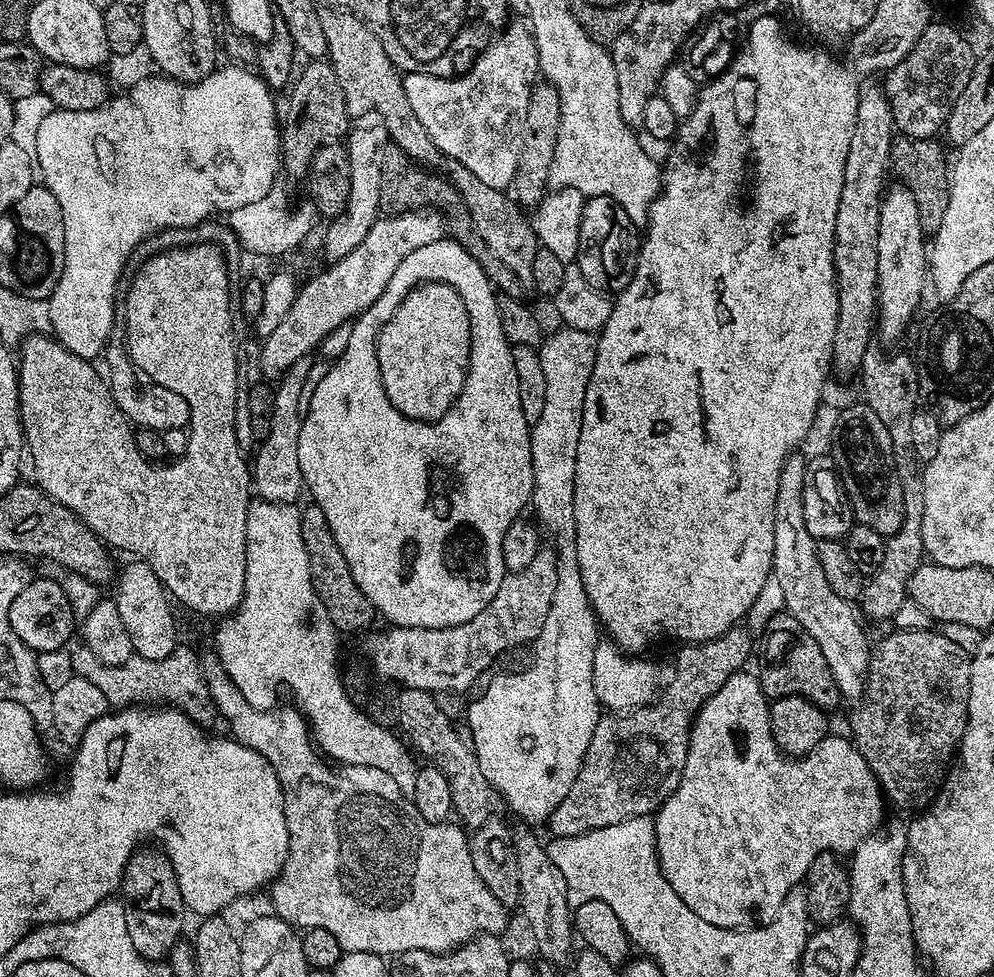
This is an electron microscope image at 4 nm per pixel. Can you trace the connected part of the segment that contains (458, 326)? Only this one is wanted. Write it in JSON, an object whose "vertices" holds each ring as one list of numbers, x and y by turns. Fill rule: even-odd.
{"vertices":[[436,280,410,289,398,310,394,310,390,322,382,326,376,343,378,370,382,374,382,386,386,390,388,401,399,412,415,420,433,421,442,418,442,414,446,414,448,407,456,401,466,382,471,341,468,311,458,290,454,290,449,284,439,284]]}

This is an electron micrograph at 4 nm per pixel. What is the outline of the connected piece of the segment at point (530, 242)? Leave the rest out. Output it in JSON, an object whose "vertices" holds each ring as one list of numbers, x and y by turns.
{"vertices":[[328,6,321,7,319,13,318,28,319,31,324,31,324,40,328,43,326,56,338,78,338,86,342,86,342,98,346,98,349,117,360,118,356,116,362,115,363,112,377,112,381,120,379,123,391,143,406,150,406,154,410,154,414,162,433,170,442,169,442,175,455,186,462,202,467,206,470,218,474,222,474,230,478,230,478,238,486,242,490,252,500,262,503,262,508,269,514,270,519,280,531,281,530,266,534,262,538,241,525,209,501,189,486,186,486,182,470,174,466,166,462,166,456,160,446,159,444,153,438,150,438,146,434,146,426,126,418,122,406,98,400,69,392,65,390,58,382,50,382,42,378,42,374,30,367,22,359,20,352,12,333,10]]}

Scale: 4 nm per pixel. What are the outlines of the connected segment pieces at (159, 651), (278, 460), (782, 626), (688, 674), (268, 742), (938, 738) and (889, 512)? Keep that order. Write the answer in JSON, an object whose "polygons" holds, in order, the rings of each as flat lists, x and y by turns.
{"polygons":[[[130,560,116,578,116,587,118,590,114,593,114,599,118,606,118,612,122,617,122,624,126,627,126,632,130,637,133,653,140,657,150,659,152,661,164,659,175,649,178,645,176,639,176,620,172,616,171,601,167,592,162,587,160,579,151,570,148,563,144,561]],[[294,362,287,372,279,377,278,383,280,385,275,385,272,393,271,413,266,420,268,433,265,434,264,441,259,441,254,452,256,461,253,459,250,464,250,480,259,499,288,504,298,501,296,499,299,498,300,492,302,496,304,488,304,475,298,466,298,434,302,419,302,401,306,396,304,387,307,384,307,375,300,372,299,362]],[[780,610,777,616,769,618,768,625,764,628,764,636,758,679,765,696,801,696,814,702,814,706,825,710,836,708,842,703,840,691,834,682,834,674,830,674,826,657,822,650,818,650,818,642,810,638,806,626,802,626,798,618,791,616,787,610]],[[737,626,713,640,677,648,676,673,655,699,621,714,601,715,570,794,547,818,546,827,553,837,577,836,635,816,652,816,669,794,678,790,696,711,733,672,747,665,744,663,752,652,752,636,744,626]],[[208,654,208,657,203,657,202,669,206,686,209,688,210,698,213,700,213,706,217,710,219,719,224,719,228,723,229,730,227,729,227,731,238,743,245,744,250,750,258,750,258,754,262,754,262,758,266,758,266,762,270,762,270,766,284,791,284,813,288,827,288,861,284,863,282,870,270,884,270,889,272,888,271,911,275,915,297,930,305,928,330,930,330,934,334,934,334,938,338,938,340,947,344,952,369,952,385,958,395,958,401,952,409,952,410,950,451,952,453,948,459,948,460,945,468,943,481,934,503,933,503,928,508,924,509,909,501,900,494,898,494,894,490,894,486,883,482,882,482,878,478,876,474,863,471,862,469,837,463,827,460,827,461,829,455,828,454,825,450,824,451,822,435,824,424,821,413,801,399,794,396,790,396,784,392,783,392,780,385,776,384,772,371,771,370,766,348,764,337,766,335,763,329,762,318,751,317,745,310,735,310,725,307,719,295,707,292,709,273,706,263,709,250,706,250,702,246,702,246,698,242,698,242,694,236,689,234,682,230,682,226,670,220,665,215,655]],[[908,628,905,632,892,632,880,645,871,649,868,658,868,675,864,677,864,695,859,697,856,709,852,712,851,739,856,748,866,758,866,762,872,767,872,773,880,781,881,789,886,793,887,799,892,800,900,808,905,808,911,814,919,813,932,803,933,798,942,787,942,781,953,763,960,747,960,740,964,737,964,731,968,725,968,699,970,698,970,663,969,653,962,650,962,646,954,646,950,638,944,636,943,631,927,632,924,628]],[[853,402,837,416,840,417,836,420,836,437,832,440,830,455,848,495,855,523,865,524,870,530,878,530,880,536,890,537,904,521,902,486,896,476,890,434,867,402]]]}

